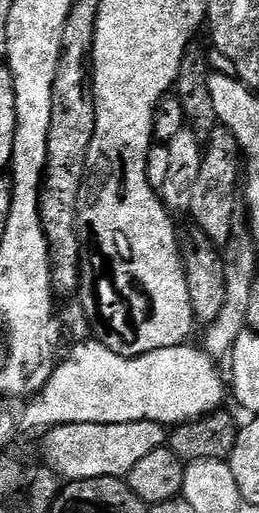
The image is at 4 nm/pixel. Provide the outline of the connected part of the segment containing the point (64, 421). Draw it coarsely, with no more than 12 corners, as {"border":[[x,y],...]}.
{"border":[[191,343],[122,357],[74,346],[23,421],[156,421],[224,408],[216,358]]}

